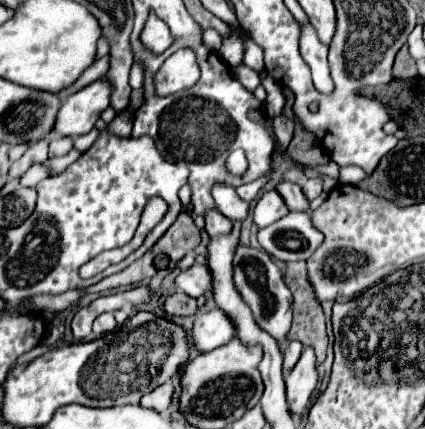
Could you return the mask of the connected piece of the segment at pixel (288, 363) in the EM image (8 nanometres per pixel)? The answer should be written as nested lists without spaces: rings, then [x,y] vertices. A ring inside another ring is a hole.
[[[290,342],[284,346],[284,370],[292,370],[302,354],[302,344]]]

